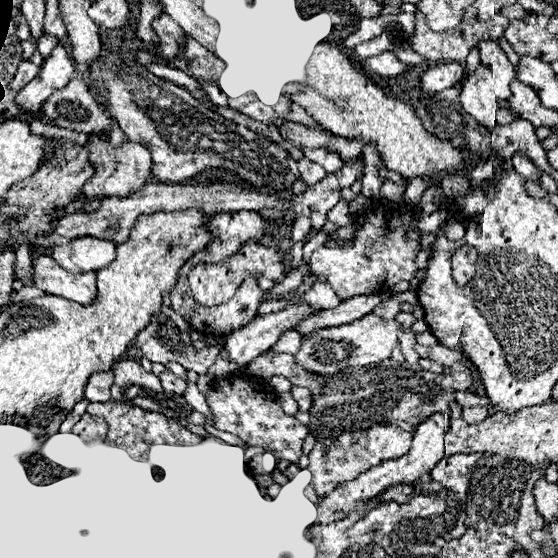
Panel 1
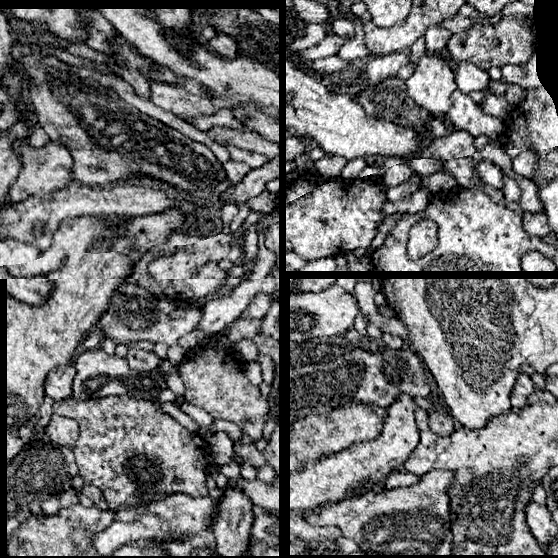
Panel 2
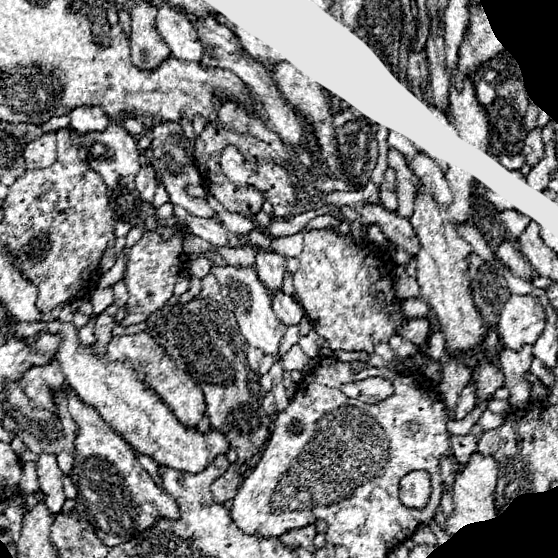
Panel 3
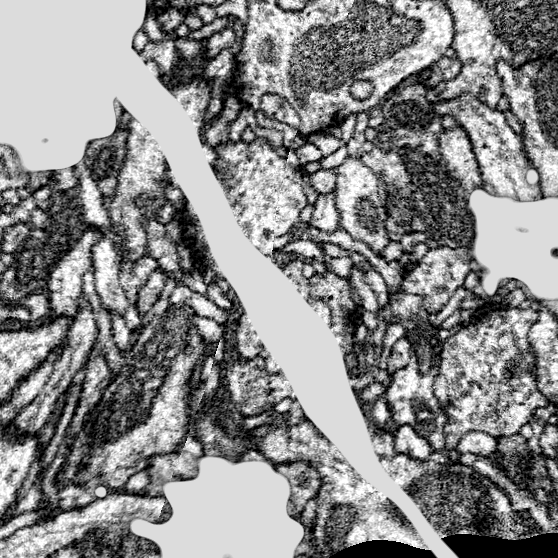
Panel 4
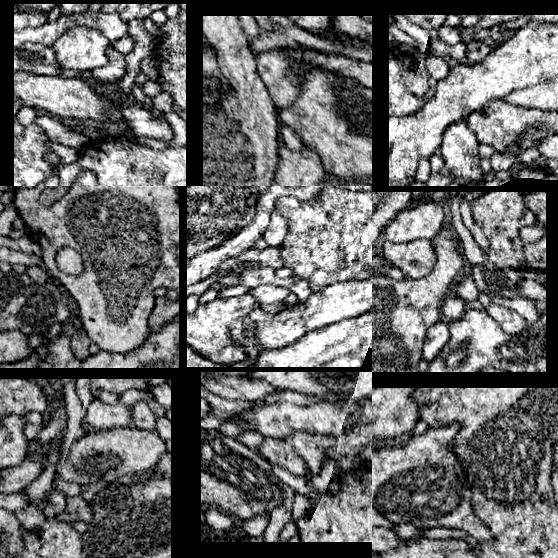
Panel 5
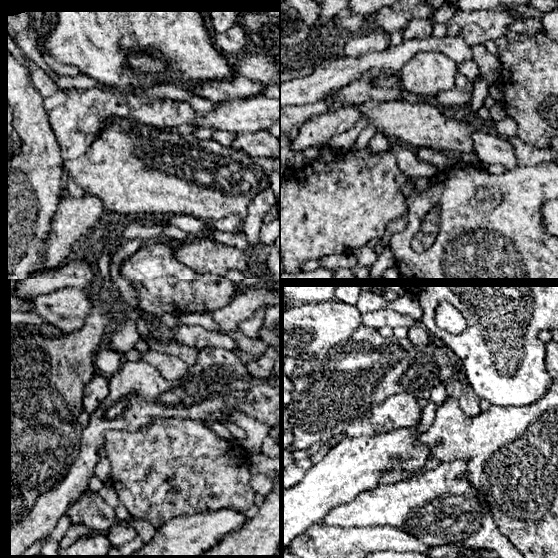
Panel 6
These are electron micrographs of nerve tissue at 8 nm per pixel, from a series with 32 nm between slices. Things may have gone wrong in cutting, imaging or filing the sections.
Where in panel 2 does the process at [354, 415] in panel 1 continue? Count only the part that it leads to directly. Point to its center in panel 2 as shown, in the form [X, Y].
[314, 377]

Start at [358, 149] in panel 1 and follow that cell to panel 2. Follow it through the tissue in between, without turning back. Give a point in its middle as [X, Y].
[244, 138]

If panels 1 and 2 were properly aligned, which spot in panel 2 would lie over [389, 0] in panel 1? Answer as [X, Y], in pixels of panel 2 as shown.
[334, 1]

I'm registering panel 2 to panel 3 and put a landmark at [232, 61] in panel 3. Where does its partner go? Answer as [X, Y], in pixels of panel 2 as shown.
[53, 216]

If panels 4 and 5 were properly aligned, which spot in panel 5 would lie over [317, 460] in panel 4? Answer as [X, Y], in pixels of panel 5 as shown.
[433, 275]

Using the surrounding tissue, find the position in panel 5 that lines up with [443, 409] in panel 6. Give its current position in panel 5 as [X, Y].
[55, 349]

